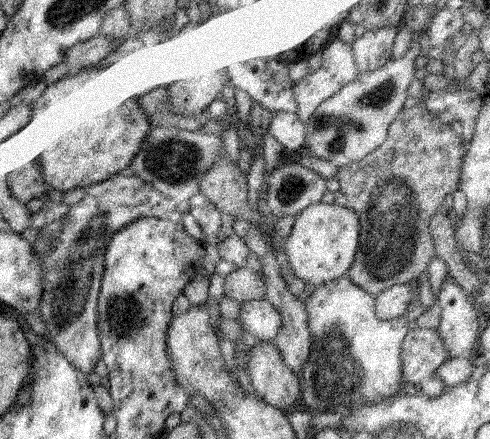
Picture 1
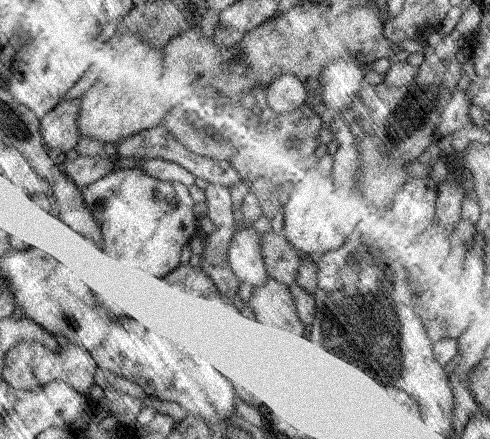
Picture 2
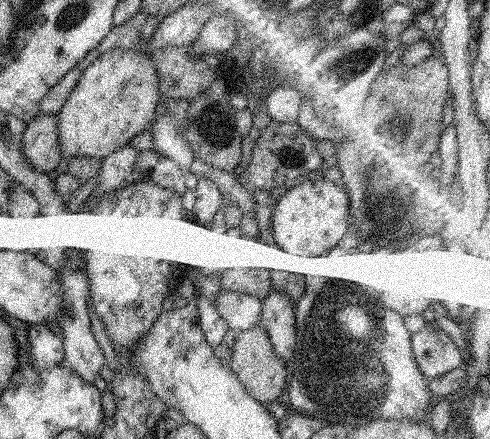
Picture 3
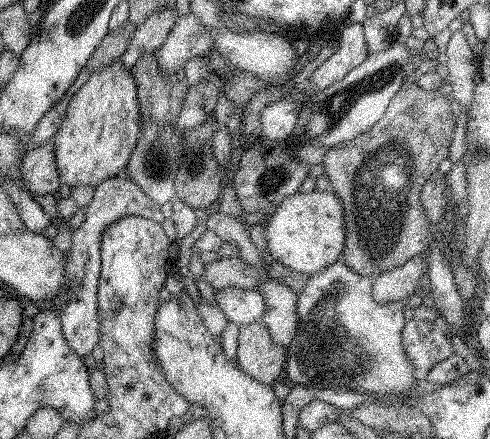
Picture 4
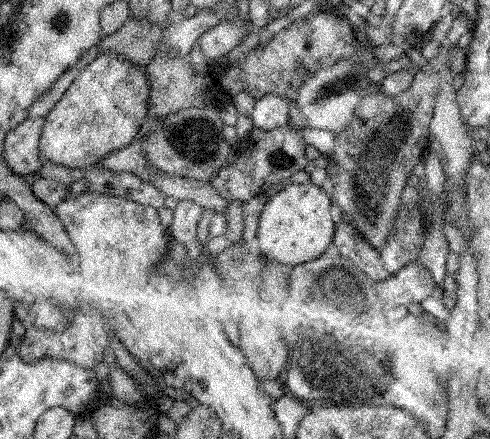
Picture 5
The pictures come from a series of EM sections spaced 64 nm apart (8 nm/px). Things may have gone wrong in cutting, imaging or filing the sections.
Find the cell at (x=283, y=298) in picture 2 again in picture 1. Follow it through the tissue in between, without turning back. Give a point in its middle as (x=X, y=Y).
(x=272, y=380)

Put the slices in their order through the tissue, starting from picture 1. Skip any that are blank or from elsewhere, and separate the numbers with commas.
1, 4, 3, 5, 2

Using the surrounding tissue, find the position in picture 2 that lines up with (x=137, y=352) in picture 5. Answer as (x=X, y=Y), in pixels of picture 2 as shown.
(x=125, y=367)

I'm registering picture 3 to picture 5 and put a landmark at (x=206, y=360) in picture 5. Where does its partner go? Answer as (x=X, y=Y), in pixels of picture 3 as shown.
(x=195, y=379)

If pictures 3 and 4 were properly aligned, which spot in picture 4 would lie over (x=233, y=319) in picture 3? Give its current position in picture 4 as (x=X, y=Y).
(x=230, y=311)

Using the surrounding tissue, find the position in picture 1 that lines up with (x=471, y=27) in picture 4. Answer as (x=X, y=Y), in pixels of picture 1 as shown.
(x=474, y=43)

